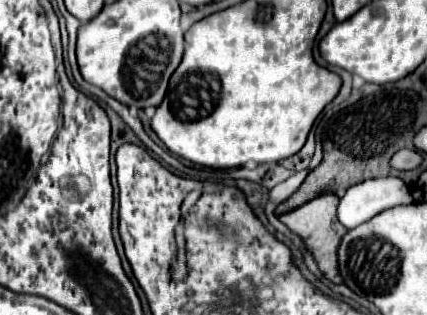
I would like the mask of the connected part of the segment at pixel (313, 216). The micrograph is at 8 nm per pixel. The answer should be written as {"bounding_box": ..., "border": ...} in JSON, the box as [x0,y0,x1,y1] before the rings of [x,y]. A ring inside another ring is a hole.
{"bounding_box":[279,194,347,284],"border":[[[325,194],[325,196],[317,196],[311,202],[307,202],[307,204],[299,206],[299,208],[279,216],[279,220],[307,244],[307,250],[313,254],[319,270],[333,284],[341,284],[341,276],[339,276],[339,270],[337,270],[337,260],[335,260],[335,248],[339,246],[339,240],[347,232],[347,228],[343,228],[339,224],[339,220],[335,220],[337,202],[339,200],[333,194]]]}

